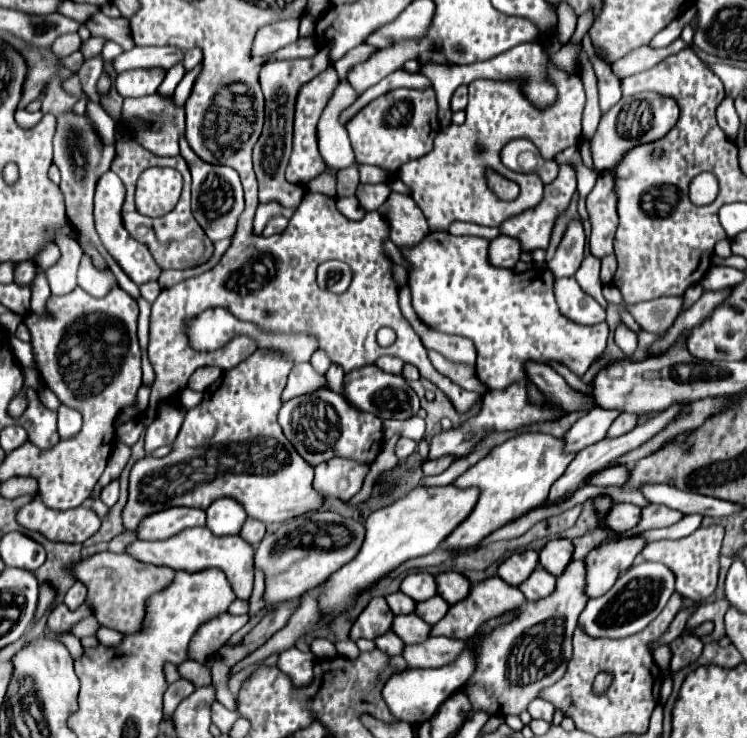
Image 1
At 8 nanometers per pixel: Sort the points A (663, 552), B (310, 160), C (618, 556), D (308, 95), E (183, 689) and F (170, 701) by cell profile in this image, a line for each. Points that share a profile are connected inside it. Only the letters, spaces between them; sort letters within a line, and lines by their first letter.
A
B D
C
E F

